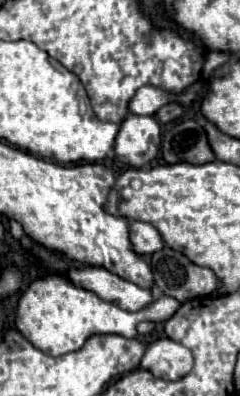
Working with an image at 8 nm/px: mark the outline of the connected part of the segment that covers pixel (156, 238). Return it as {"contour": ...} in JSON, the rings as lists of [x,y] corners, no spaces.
{"contour":[[[131,220],[129,222],[129,232],[131,232],[131,244],[137,254],[153,254],[165,246],[161,234],[153,224]]]}

